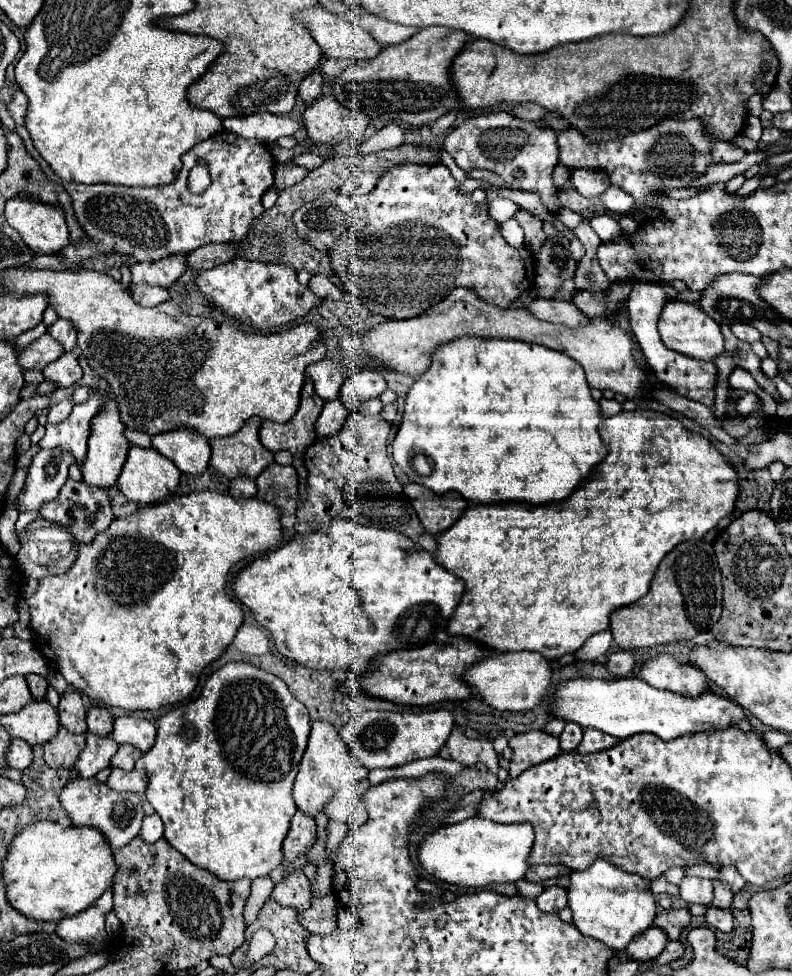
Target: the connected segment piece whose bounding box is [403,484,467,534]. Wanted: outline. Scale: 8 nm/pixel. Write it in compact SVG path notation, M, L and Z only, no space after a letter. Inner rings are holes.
M407 484L403 492L411 498L423 528L431 534L441 534L445 528L451 528L467 508L467 500L457 492L437 496L435 492L417 484Z

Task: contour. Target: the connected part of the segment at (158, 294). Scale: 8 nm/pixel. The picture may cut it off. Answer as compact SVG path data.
M139 284L131 292L133 292L133 298L143 306L155 306L155 304L161 304L169 298L169 292L165 288L149 286L149 284Z

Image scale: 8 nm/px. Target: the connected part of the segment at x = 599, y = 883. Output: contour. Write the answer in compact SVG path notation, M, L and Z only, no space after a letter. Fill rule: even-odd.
M595 858L595 862L589 868L581 872L571 872L571 886L567 892L569 892L567 906L573 910L573 924L579 928L579 932L615 950L627 948L633 936L647 930L653 924L657 912L649 880L637 874L623 872L605 858Z

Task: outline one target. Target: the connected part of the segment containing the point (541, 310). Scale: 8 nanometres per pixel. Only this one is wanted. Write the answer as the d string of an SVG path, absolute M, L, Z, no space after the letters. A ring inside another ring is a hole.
M537 298L527 306L527 310L539 320L553 324L567 324L571 328L589 322L589 318L583 312L579 312L571 300L561 300L561 298L549 298L549 300Z

